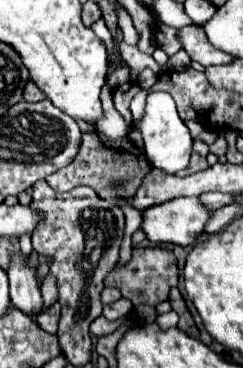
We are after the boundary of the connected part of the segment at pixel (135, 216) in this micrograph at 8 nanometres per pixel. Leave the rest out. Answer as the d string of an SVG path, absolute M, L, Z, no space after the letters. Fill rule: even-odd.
M121 204L121 210L125 210L125 220L127 220L123 238L131 238L131 234L135 230L139 230L139 226L141 226L141 212L135 210L133 206L127 206L127 204Z

